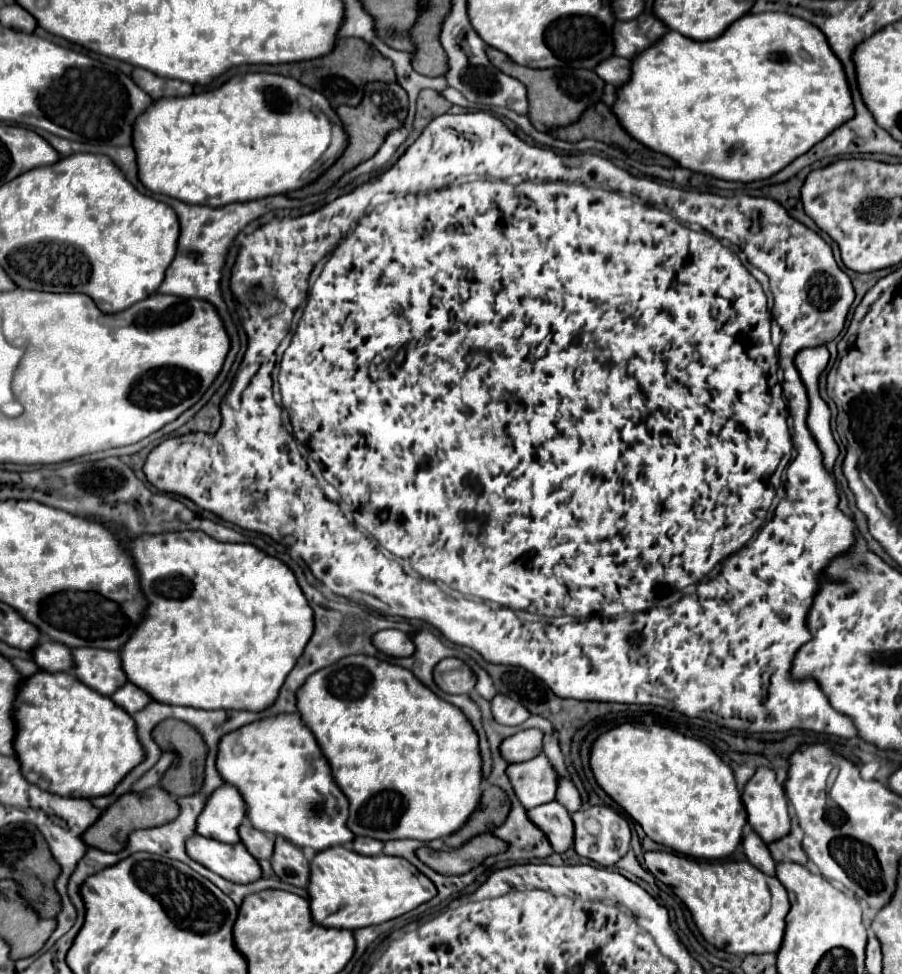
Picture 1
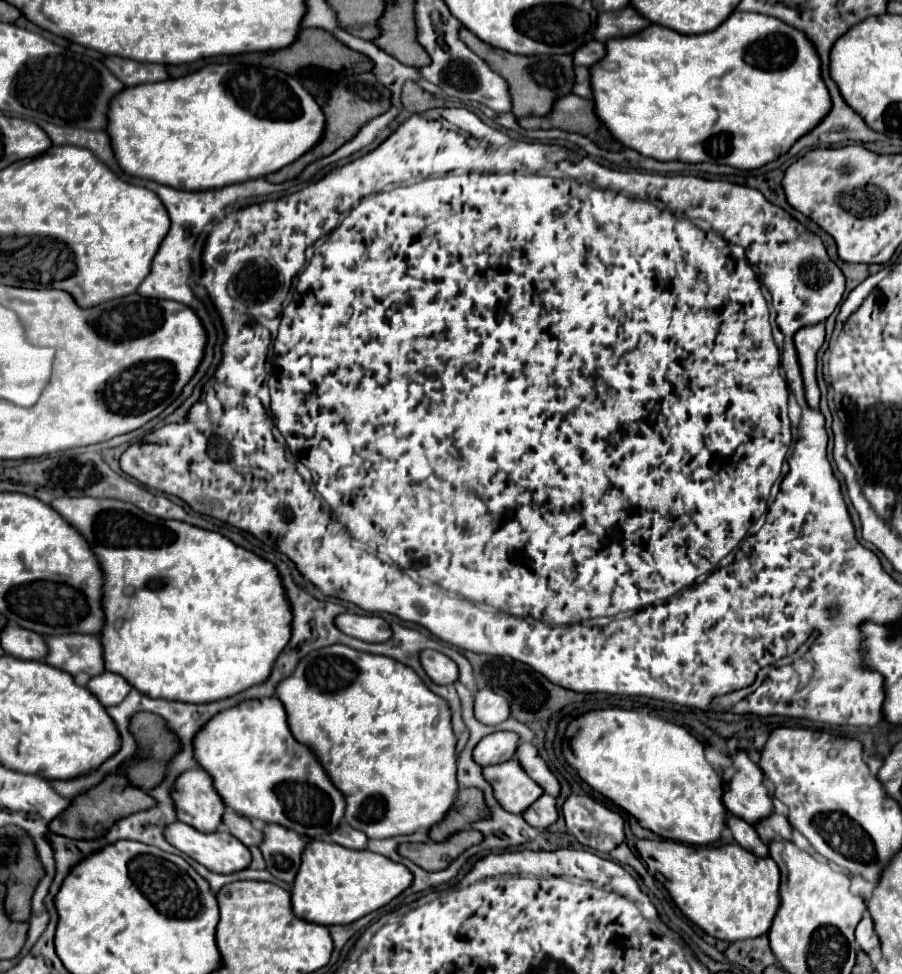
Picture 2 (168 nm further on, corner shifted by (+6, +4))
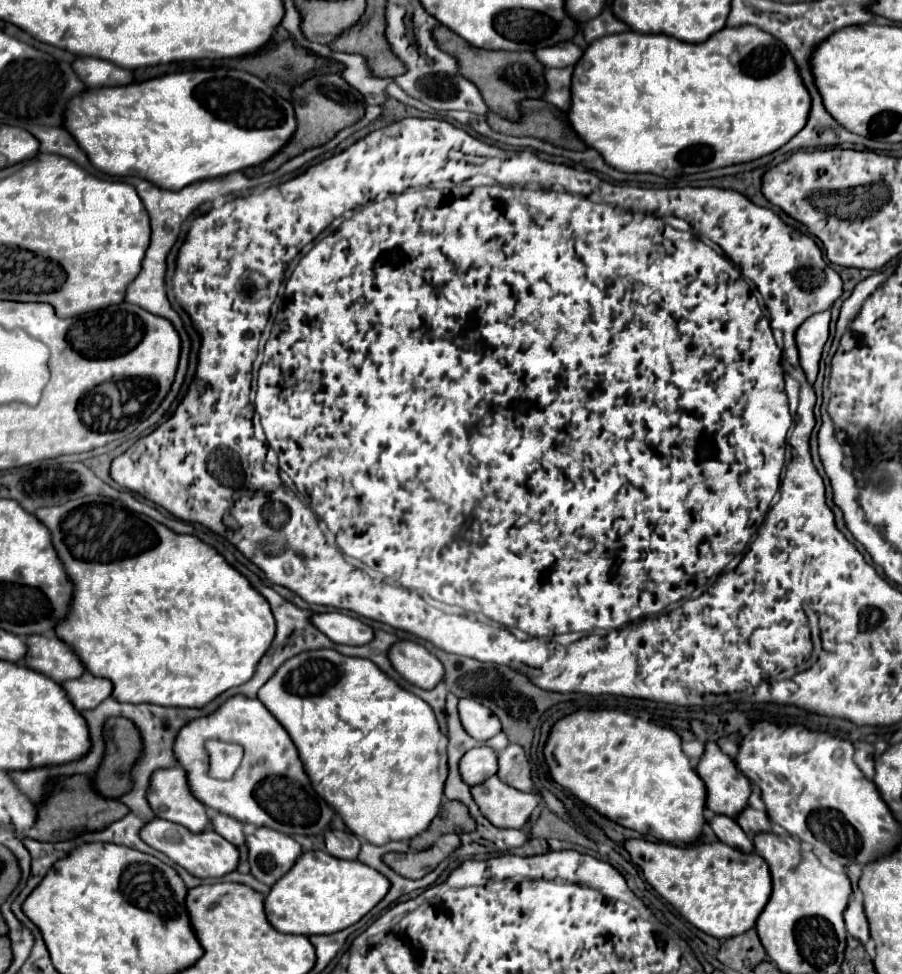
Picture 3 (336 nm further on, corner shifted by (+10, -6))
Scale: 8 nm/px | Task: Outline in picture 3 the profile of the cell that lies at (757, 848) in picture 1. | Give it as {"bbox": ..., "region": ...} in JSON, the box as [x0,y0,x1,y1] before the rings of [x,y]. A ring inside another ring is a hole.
{"bbox":[708,816,754,854],"region":[[[716,816],[714,820],[708,822],[710,828],[714,830],[714,834],[718,836],[720,842],[744,852],[744,854],[752,854],[754,846],[752,840],[744,834],[744,830],[738,826],[736,820],[728,820],[726,816]]]}

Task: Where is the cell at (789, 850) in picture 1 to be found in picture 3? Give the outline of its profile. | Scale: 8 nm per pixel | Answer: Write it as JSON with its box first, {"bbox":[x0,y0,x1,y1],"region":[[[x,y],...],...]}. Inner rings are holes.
{"bbox":[736,808,772,838],"region":[[[746,808],[744,816],[740,816],[740,820],[736,820],[736,822],[746,832],[748,838],[754,838],[756,834],[762,834],[762,832],[772,832],[768,814],[760,812],[760,810],[754,810],[754,808]]]}

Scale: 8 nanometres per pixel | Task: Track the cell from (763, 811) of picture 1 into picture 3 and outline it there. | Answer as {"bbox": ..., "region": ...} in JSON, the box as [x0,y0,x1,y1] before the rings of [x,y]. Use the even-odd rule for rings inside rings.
{"bbox":[696,742,752,820],"region":[[[714,742],[706,744],[706,752],[696,772],[706,784],[708,810],[736,820],[742,810],[748,808],[748,798],[752,794],[750,780],[738,770],[736,762]]]}

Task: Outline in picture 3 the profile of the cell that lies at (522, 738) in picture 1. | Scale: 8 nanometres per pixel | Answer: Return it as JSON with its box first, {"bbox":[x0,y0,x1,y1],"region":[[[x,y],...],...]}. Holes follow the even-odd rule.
{"bbox":[460,746,498,786],"region":[[[488,746],[472,748],[460,760],[460,774],[468,786],[480,784],[496,772],[498,772],[498,756]]]}

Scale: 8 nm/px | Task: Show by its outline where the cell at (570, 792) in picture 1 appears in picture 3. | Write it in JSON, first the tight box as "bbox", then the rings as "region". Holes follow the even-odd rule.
{"bbox":[498,744,534,792],"region":[[[510,744],[504,752],[500,752],[498,762],[502,762],[502,772],[498,772],[498,776],[506,784],[512,784],[512,788],[520,788],[522,792],[534,792],[530,766],[528,766],[522,746]]]}

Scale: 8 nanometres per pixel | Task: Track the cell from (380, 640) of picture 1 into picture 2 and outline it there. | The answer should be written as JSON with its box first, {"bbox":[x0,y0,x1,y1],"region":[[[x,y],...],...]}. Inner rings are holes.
{"bbox":[336,612,392,642],"region":[[[344,612],[340,614],[340,618],[336,618],[336,626],[340,626],[344,634],[364,642],[386,642],[392,636],[390,626],[380,616],[360,616]]]}

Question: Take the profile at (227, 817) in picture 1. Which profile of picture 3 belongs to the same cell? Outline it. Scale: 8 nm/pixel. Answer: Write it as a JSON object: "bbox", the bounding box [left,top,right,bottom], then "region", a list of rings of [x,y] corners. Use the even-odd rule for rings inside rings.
{"bbox":[148,766,210,834],"region":[[[182,766],[156,772],[152,788],[148,788],[148,802],[158,818],[180,824],[194,834],[204,832],[210,824],[206,806],[192,796]]]}

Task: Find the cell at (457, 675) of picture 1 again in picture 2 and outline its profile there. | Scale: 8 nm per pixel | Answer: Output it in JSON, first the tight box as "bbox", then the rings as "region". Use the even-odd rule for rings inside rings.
{"bbox":[420,650,458,684],"region":[[[422,650],[420,664],[428,678],[436,684],[454,684],[458,680],[458,666],[442,652]]]}

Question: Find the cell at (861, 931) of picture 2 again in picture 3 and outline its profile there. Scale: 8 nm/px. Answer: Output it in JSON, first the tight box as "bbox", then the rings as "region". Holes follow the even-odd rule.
{"bbox":[846,896,870,944],"region":[[[854,896],[848,904],[848,910],[846,910],[846,930],[852,938],[860,940],[862,944],[866,944],[870,940],[870,934],[868,934],[868,922],[866,922],[866,916],[864,916],[864,910],[862,910],[862,900],[860,896]]]}

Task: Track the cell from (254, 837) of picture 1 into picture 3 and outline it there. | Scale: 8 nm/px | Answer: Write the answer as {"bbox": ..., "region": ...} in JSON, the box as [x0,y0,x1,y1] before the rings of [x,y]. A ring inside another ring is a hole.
{"bbox":[212,814,244,846],"region":[[[216,814],[212,818],[212,826],[214,832],[218,832],[222,838],[226,838],[230,844],[234,846],[242,846],[244,844],[244,832],[242,832],[242,824],[234,818],[228,818],[224,814]]]}

